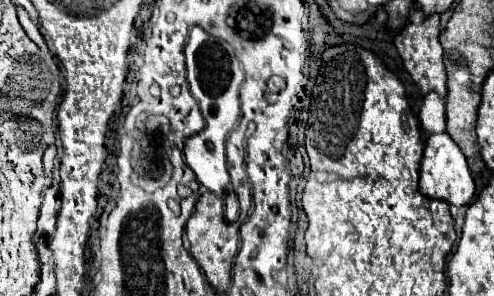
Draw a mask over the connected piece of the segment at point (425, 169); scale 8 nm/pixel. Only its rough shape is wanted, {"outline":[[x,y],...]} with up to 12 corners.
{"outline":[[448,133],[430,135],[420,191],[468,205],[476,185]]}

